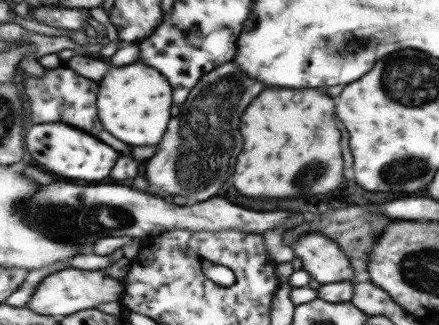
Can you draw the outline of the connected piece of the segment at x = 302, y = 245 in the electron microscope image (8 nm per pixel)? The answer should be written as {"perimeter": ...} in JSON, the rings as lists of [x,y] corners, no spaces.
{"perimeter":[[[305,233],[292,244],[292,249],[295,256],[301,259],[302,270],[307,271],[311,279],[318,281],[320,285],[347,280],[354,282],[355,272],[353,272],[353,267],[351,267],[346,254],[335,241],[327,238],[325,235]]]}

